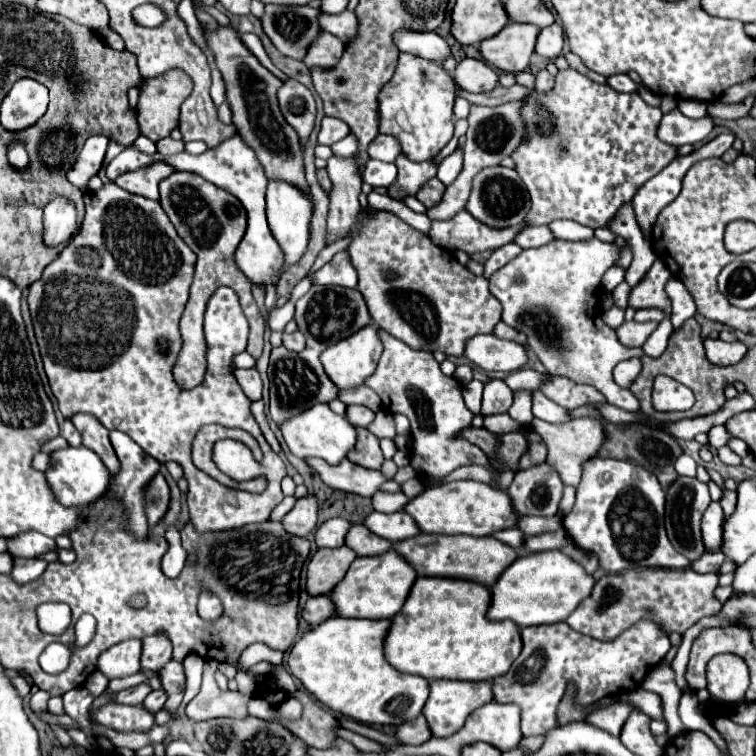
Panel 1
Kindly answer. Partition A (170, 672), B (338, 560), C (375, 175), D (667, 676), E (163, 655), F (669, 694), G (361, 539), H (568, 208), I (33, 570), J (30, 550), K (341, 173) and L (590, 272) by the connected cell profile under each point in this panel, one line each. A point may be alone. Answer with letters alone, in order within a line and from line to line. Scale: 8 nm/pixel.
A
B
C
D F
E
G
H
I
J
K
L

